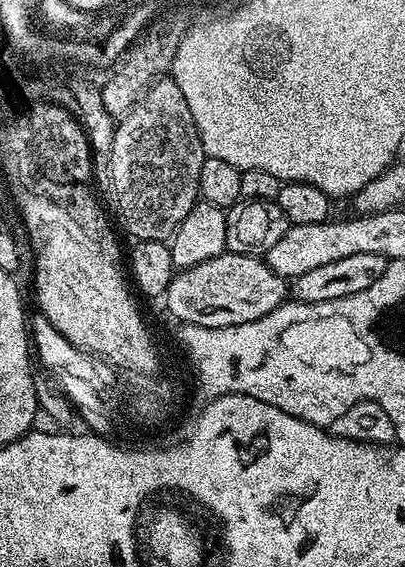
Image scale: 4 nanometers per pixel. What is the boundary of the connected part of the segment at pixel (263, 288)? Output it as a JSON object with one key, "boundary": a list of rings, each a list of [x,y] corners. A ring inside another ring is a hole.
{"boundary":[[[225,252],[216,259],[177,270],[172,283],[168,283],[164,304],[182,325],[236,327],[276,311],[276,307],[280,307],[287,297],[287,278],[276,275],[276,271],[272,271],[261,256]]]}

